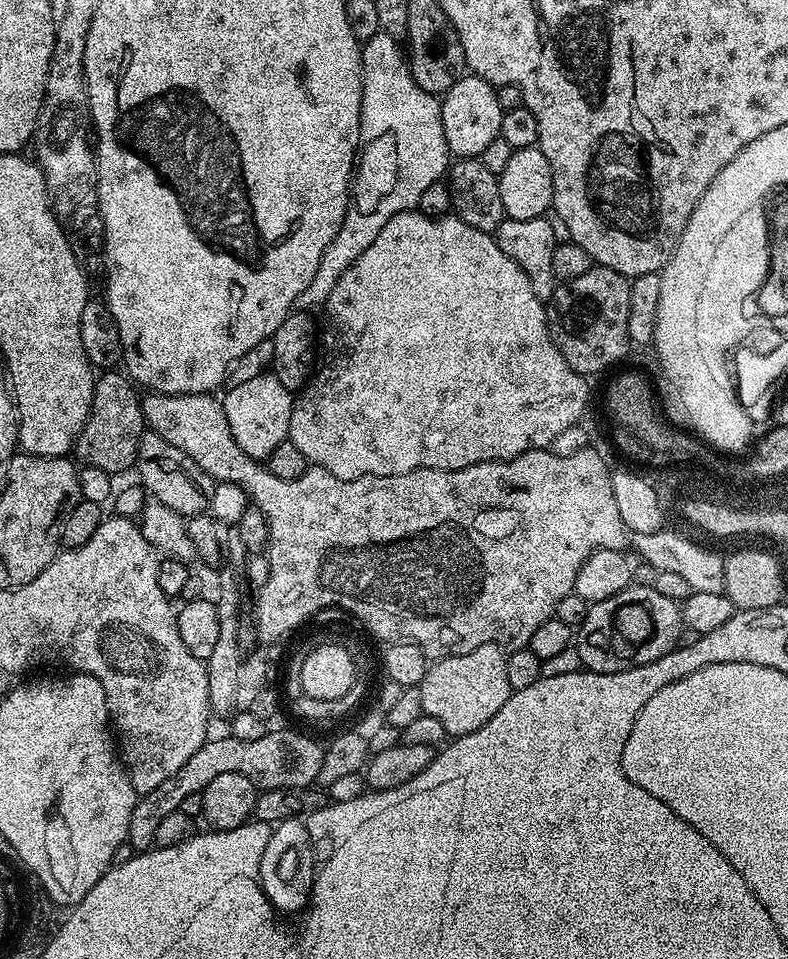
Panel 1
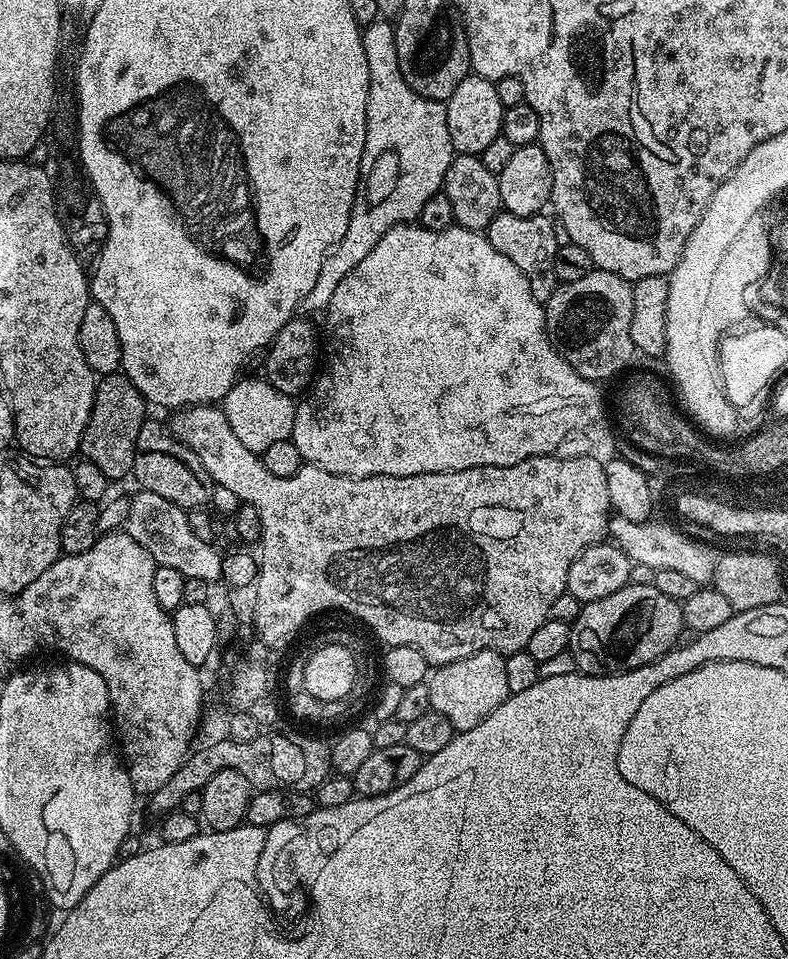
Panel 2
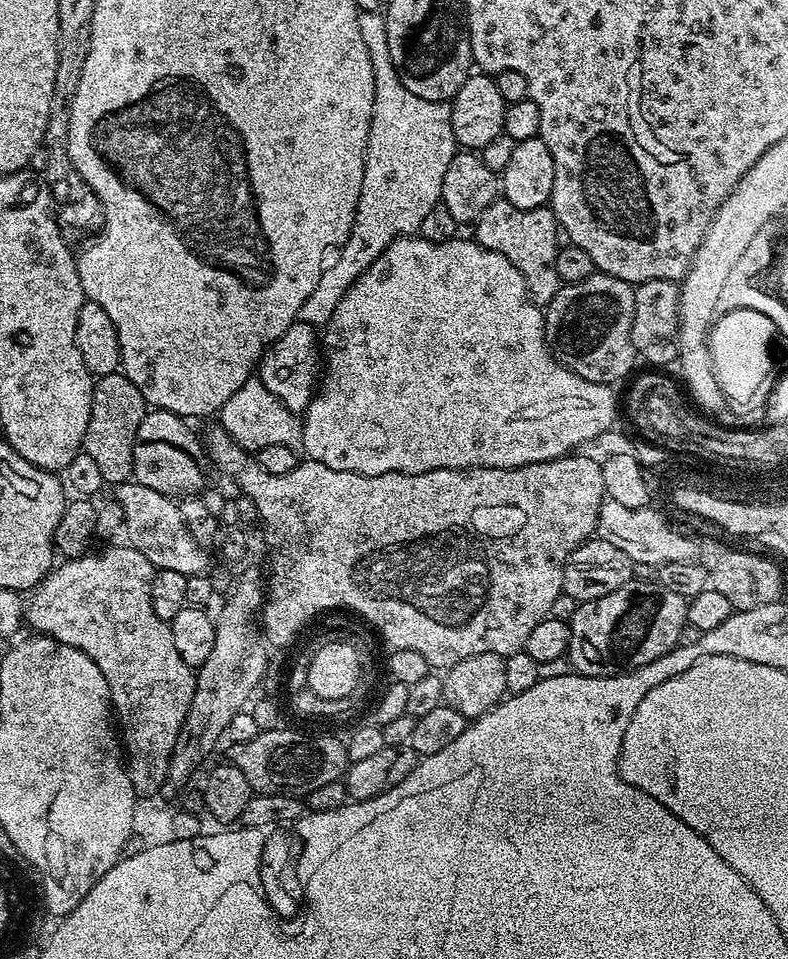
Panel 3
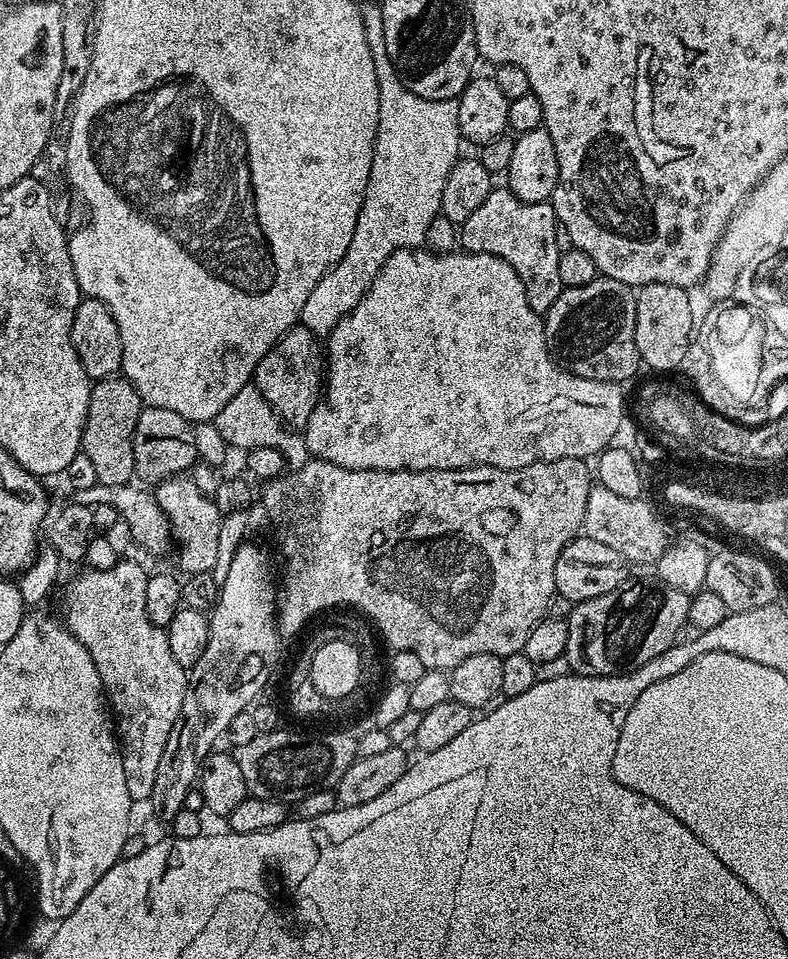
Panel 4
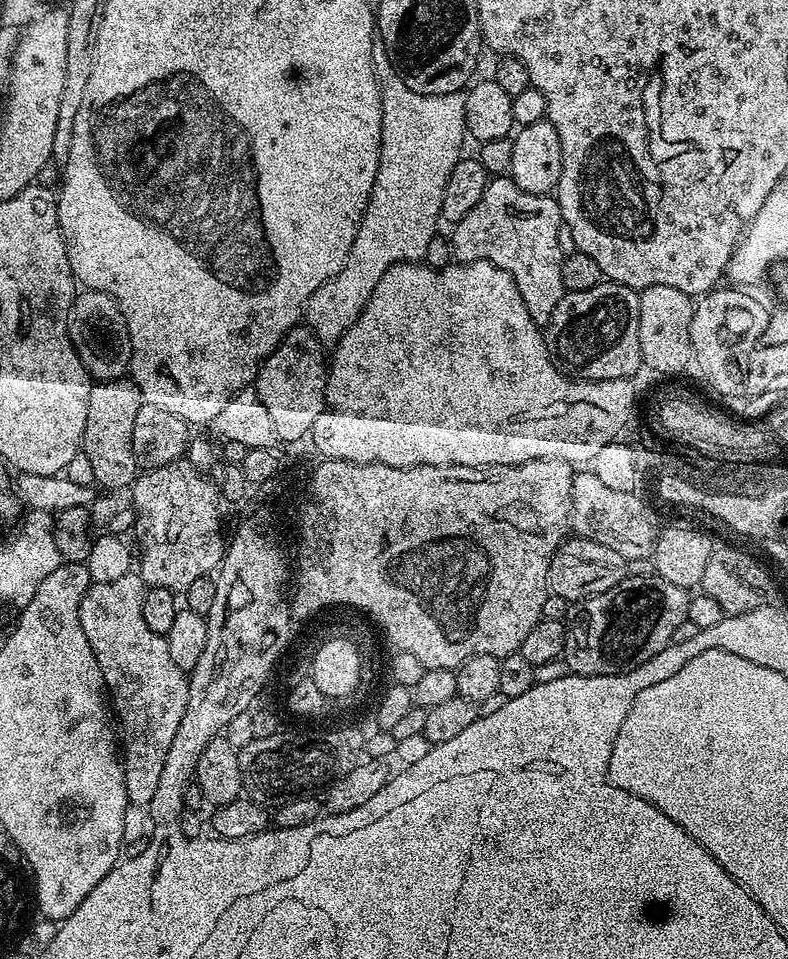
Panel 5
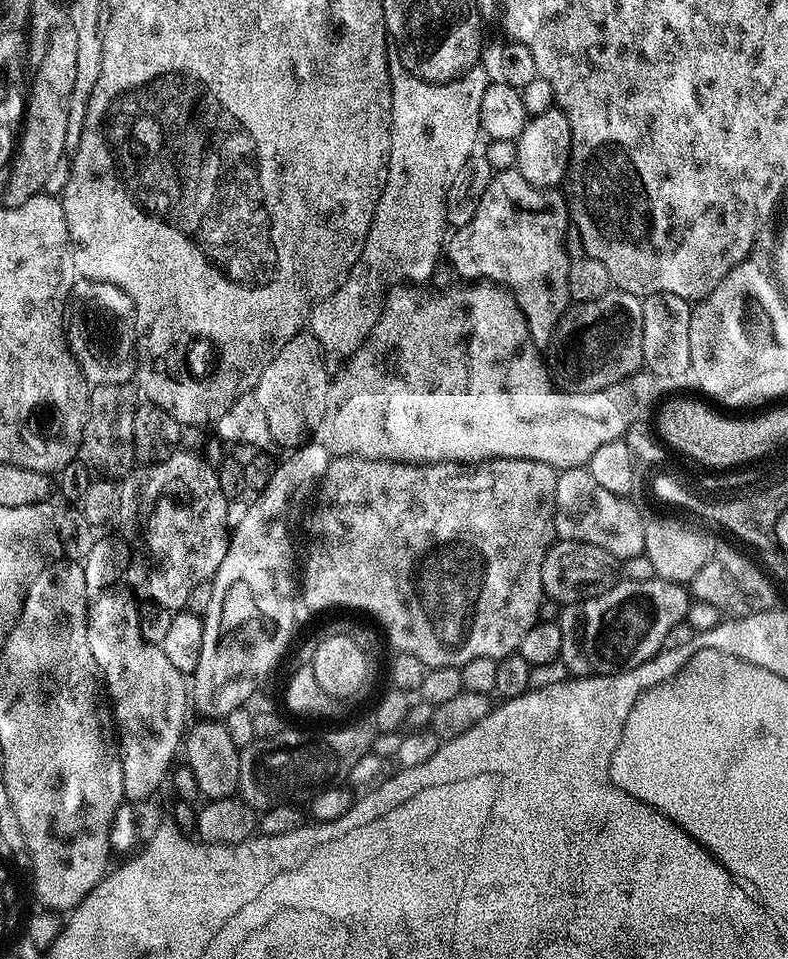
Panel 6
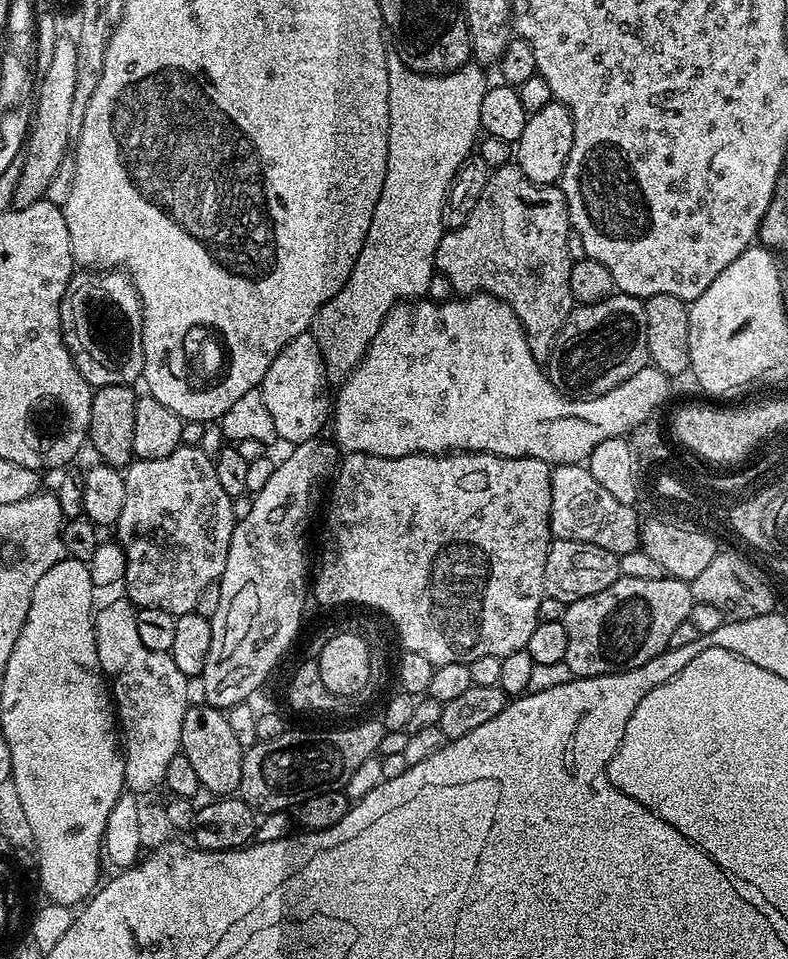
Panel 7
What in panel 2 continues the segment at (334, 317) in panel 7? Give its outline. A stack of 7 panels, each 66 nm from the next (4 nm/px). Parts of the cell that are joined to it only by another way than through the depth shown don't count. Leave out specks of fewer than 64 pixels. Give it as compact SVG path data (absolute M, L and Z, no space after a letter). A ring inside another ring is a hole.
M377 18L363 29L362 46L366 50L366 70L370 70L370 94L366 102L366 142L360 163L360 186L350 210L350 226L346 226L346 234L342 234L335 248L322 262L322 270L318 270L318 279L310 289L310 294L300 300L303 311L323 313L330 298L334 298L338 282L342 282L342 278L346 278L346 274L350 274L350 270L354 270L354 266L358 266L358 262L362 262L362 258L366 258L366 254L378 246L382 234L394 226L415 221L419 217L426 201L443 189L446 169L450 167L454 155L450 130L446 126L445 105L438 100L422 98L422 94L410 90L406 78L402 78L402 70L398 66L395 27L387 19Z

